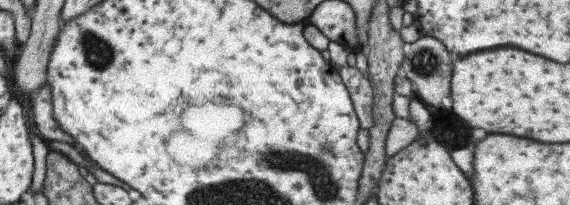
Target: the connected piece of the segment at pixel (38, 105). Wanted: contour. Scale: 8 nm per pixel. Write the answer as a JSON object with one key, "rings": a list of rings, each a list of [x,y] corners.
{"rings":[[[45,83],[31,97],[31,121],[33,127],[44,137],[53,142],[64,141],[75,143],[71,135],[61,131],[59,123],[53,117],[53,97],[51,97],[52,87]]]}

